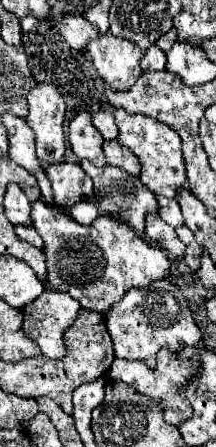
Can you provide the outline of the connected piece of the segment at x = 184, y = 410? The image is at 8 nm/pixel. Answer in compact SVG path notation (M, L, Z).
M162 348L160 354L158 354L158 364L156 368L148 368L144 362L138 362L138 360L122 360L122 358L116 358L114 364L110 366L110 372L108 376L112 380L120 380L132 388L136 388L138 392L154 398L160 402L160 406L164 408L164 420L168 424L182 424L186 422L190 416L192 416L192 406L180 396L180 390L184 386L188 386L188 382L194 380L194 376L198 374L200 370L200 364L198 362L192 362L192 360L180 360L176 356L176 352L170 352L168 348Z

